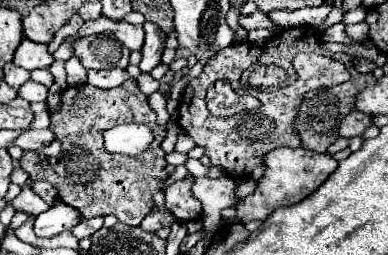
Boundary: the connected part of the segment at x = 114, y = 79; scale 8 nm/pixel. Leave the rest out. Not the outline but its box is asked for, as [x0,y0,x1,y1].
[86,69,128,89]

